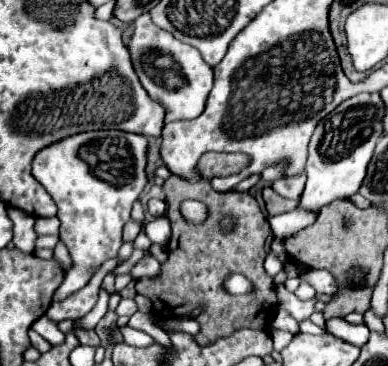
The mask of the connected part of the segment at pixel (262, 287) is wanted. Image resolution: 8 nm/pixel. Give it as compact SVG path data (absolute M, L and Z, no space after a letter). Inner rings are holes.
M209 152L209 154L203 154L199 160L197 182L189 182L175 174L171 174L165 180L163 190L169 202L167 217L172 230L169 244L167 244L169 258L161 266L161 276L141 278L137 280L137 286L135 286L139 294L151 298L153 314L157 314L157 304L159 304L159 314L167 312L171 316L181 316L185 312L191 312L193 308L201 308L201 314L197 316L197 320L201 322L201 332L195 336L199 346L207 346L215 342L217 338L225 338L239 328L265 330L269 322L273 320L275 306L277 306L273 278L265 274L263 260L260 258L269 254L269 246L275 236L257 200L249 192L215 192L211 188L211 178L217 174L223 174L223 168L235 166L235 162L239 162L239 154ZM187 198L199 200L207 206L207 218L203 222L195 224L183 218L179 204ZM225 214L231 214L237 218L237 224L233 232L229 234L223 234L219 230L219 218ZM231 272L239 272L253 282L255 292L245 296L245 300L237 300L237 296L231 296L223 290L223 280Z

